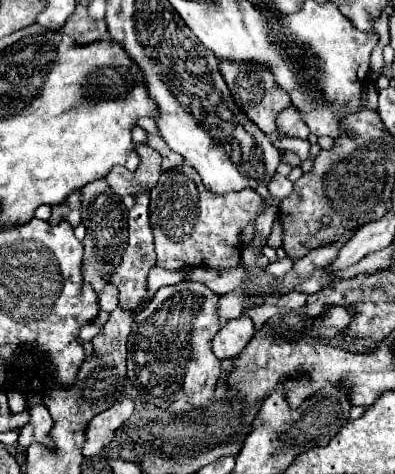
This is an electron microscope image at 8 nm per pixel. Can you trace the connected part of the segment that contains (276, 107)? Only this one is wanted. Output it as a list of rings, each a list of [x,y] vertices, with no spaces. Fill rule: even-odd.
[[[220,62],[220,74],[230,88],[232,98],[236,98],[236,106],[244,110],[244,114],[260,126],[260,130],[268,136],[276,132],[276,116],[290,106],[288,94],[274,82],[274,76],[268,68],[258,64],[234,64],[234,62]]]

